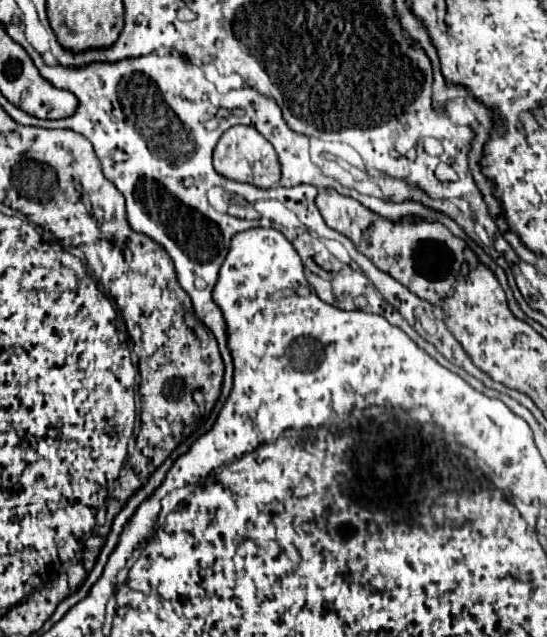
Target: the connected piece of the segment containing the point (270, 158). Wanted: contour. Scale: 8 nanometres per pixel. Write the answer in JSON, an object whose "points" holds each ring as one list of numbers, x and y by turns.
{"points":[[235,125,221,135,221,139,213,151,213,167,219,175,223,175,231,181,251,183,261,189,275,187,281,177,281,169,279,169,279,161,277,161,277,153,275,153,273,145,257,129,247,127,247,125]]}

